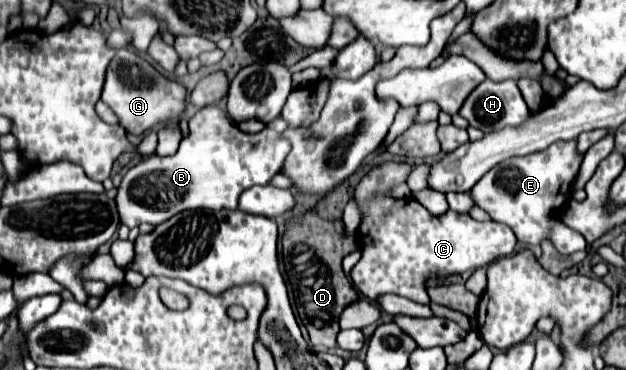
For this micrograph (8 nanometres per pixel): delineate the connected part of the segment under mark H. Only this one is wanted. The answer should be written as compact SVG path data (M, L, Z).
M486 78L466 98L458 114L466 118L470 126L488 132L522 124L530 116L530 110L514 80L494 82Z

